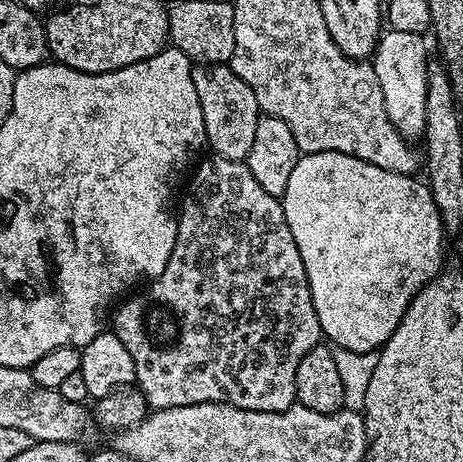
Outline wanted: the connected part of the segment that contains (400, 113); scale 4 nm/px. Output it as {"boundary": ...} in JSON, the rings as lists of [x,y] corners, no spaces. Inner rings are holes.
{"boundary":[[[387,29],[379,37],[378,47],[372,55],[376,80],[380,80],[380,92],[384,92],[388,120],[392,120],[407,140],[421,139],[424,132],[424,98],[428,96],[428,64],[431,61],[426,55],[425,41],[427,39],[420,34]]]}

